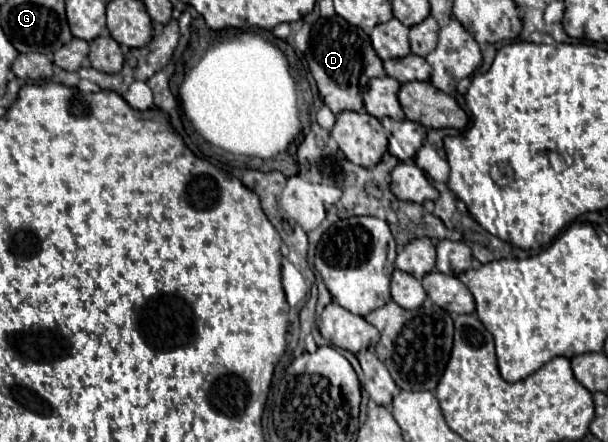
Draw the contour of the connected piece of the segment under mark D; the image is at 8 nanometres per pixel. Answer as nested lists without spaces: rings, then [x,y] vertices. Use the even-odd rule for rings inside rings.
[[[339,16],[331,18],[319,18],[311,28],[311,40],[309,50],[305,52],[309,70],[317,82],[319,94],[325,102],[325,106],[333,114],[341,114],[345,110],[363,112],[363,98],[361,98],[361,74],[385,74],[381,58],[375,54],[369,36],[357,28],[345,22]]]

